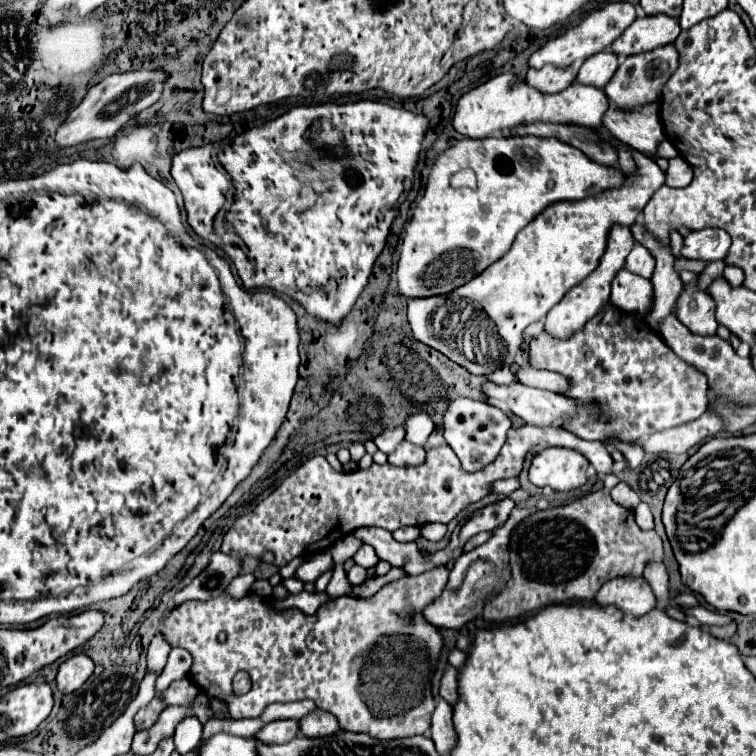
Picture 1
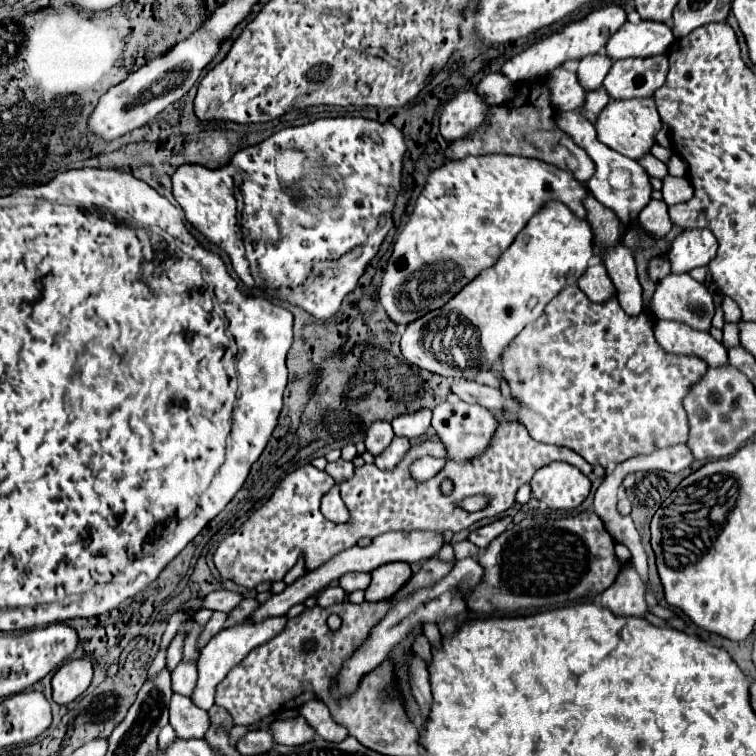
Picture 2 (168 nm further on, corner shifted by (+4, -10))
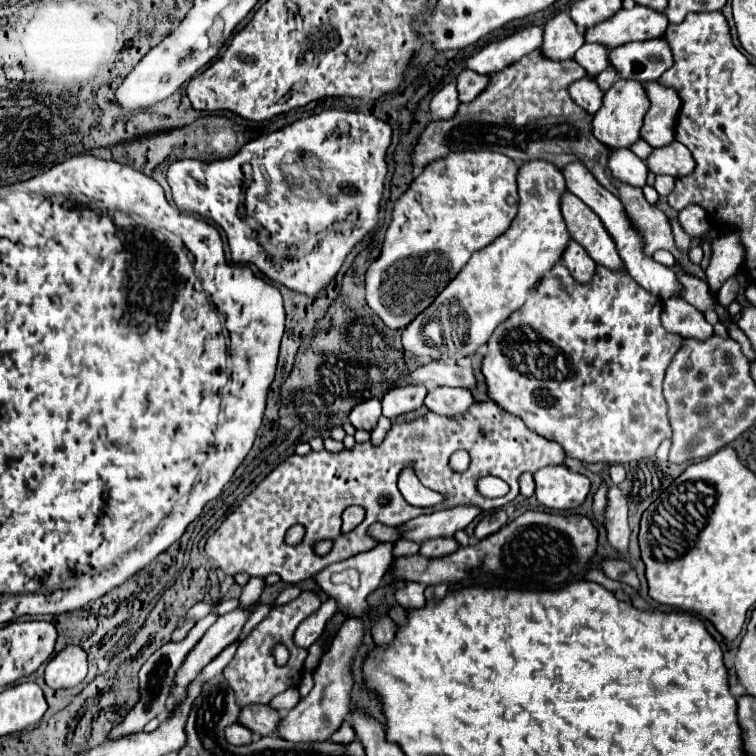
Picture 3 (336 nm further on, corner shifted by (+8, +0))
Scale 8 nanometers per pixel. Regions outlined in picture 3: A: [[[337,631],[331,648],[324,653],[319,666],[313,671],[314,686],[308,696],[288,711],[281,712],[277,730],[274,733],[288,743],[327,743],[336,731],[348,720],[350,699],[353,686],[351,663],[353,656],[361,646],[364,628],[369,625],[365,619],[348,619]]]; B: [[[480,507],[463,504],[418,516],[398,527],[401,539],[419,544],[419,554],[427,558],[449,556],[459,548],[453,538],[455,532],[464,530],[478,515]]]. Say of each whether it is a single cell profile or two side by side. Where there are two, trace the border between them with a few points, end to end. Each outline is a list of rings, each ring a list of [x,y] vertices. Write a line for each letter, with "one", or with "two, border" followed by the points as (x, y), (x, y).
A: one
B: two, border (452, 537), (436, 536), (425, 539), (419, 544)

